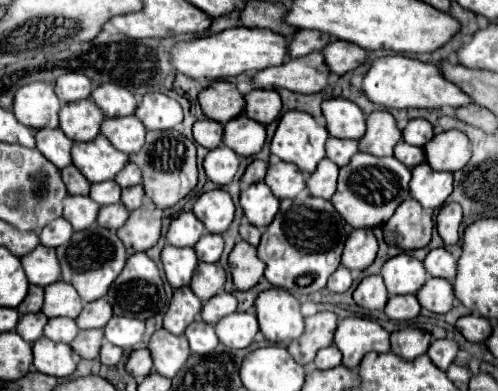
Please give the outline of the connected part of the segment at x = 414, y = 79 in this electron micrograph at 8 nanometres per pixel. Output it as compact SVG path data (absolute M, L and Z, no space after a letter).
M394 54L394 56L382 56L376 58L362 82L362 92L364 96L374 102L380 104L384 108L440 108L440 106L464 106L470 104L470 98L452 82L448 82L436 64L428 64L428 62L420 62L416 58L408 58L402 54Z

